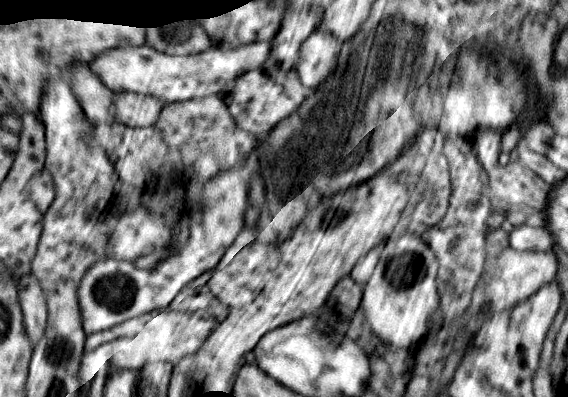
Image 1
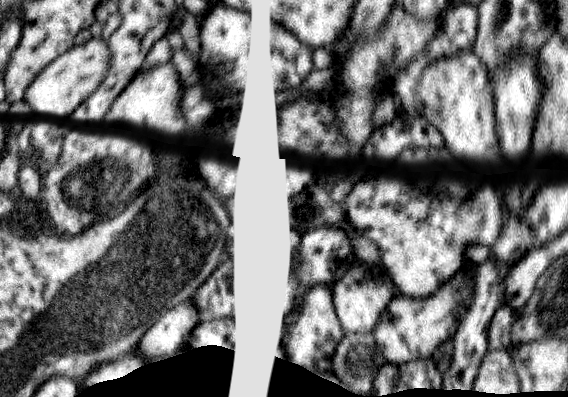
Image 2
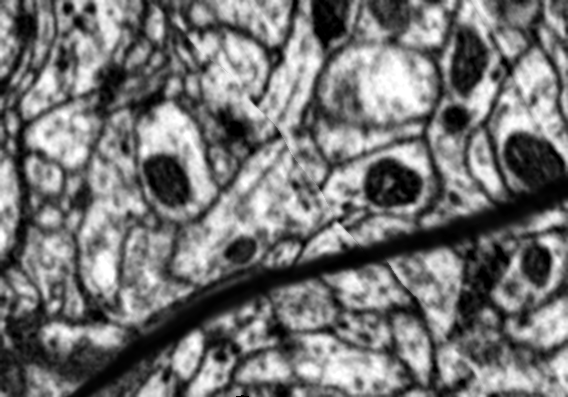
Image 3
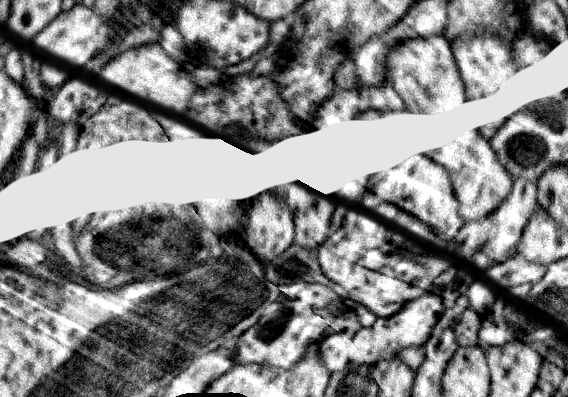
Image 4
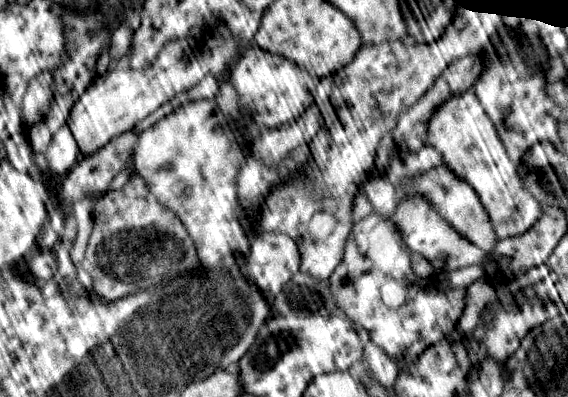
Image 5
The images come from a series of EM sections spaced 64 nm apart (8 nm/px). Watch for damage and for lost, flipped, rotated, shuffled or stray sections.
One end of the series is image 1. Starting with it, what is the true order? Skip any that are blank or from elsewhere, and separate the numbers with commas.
1, 3, 2, 4, 5

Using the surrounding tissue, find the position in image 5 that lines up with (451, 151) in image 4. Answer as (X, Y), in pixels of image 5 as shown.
(477, 173)

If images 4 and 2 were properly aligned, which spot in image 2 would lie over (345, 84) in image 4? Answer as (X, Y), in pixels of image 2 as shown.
(392, 124)

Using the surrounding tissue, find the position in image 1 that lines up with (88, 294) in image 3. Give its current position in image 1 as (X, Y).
(476, 160)

